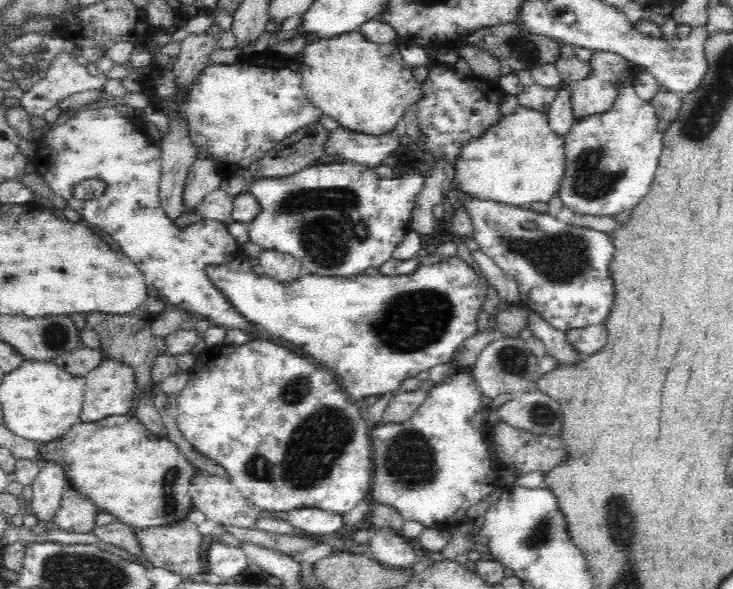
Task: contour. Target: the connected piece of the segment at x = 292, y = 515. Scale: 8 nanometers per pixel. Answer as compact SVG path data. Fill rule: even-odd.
M300 508L287 514L287 521L296 530L304 530L308 534L334 534L343 530L344 518L327 510L316 508Z

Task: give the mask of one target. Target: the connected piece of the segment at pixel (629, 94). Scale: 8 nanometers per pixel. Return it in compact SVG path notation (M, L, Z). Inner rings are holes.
M632 73L617 80L620 82L617 95L608 112L578 120L564 136L564 174L559 184L558 195L564 207L574 214L614 216L624 211L631 212L650 192L650 184L654 180L663 149L663 135L658 130L658 117L654 105L650 101L640 99L634 91L634 76Z

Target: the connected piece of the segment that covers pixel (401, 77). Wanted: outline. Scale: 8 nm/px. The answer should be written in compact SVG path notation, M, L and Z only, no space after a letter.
M360 31L312 40L299 53L296 63L303 93L322 114L351 131L389 133L407 108L422 98L423 81L416 78L414 68L404 60L399 47L368 41Z

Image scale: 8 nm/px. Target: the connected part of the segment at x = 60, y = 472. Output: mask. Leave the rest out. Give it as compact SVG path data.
M43 460L39 464L39 472L31 485L33 499L29 511L33 512L39 522L50 525L53 512L61 497L61 490L67 484L64 466L59 462Z

